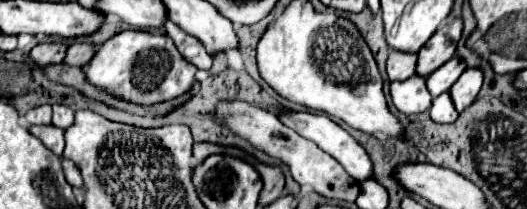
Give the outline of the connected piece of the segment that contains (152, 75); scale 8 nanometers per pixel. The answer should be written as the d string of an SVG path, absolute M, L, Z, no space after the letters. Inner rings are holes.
M122 31L110 37L98 45L94 57L82 69L90 85L134 105L154 105L188 93L196 73L196 67L178 53L168 35L150 31Z

